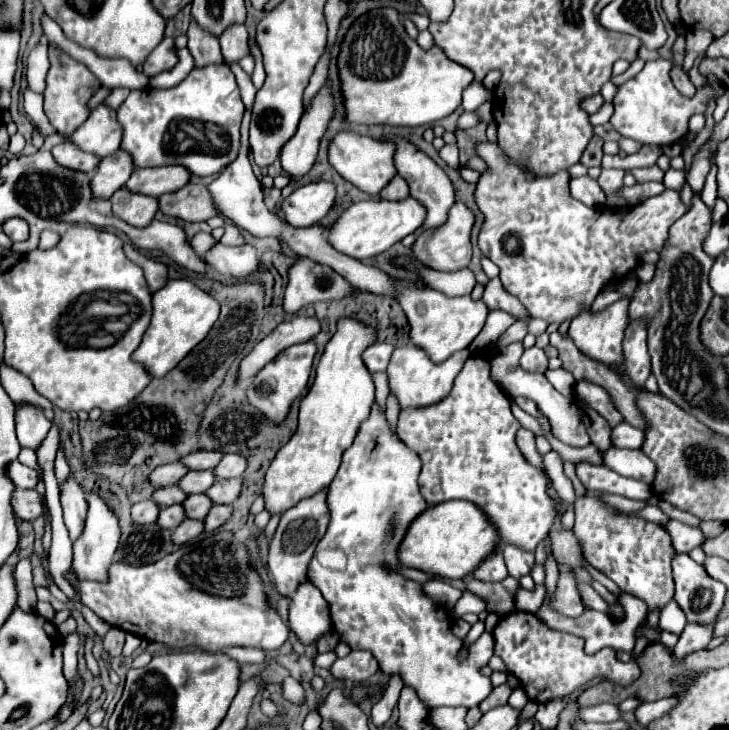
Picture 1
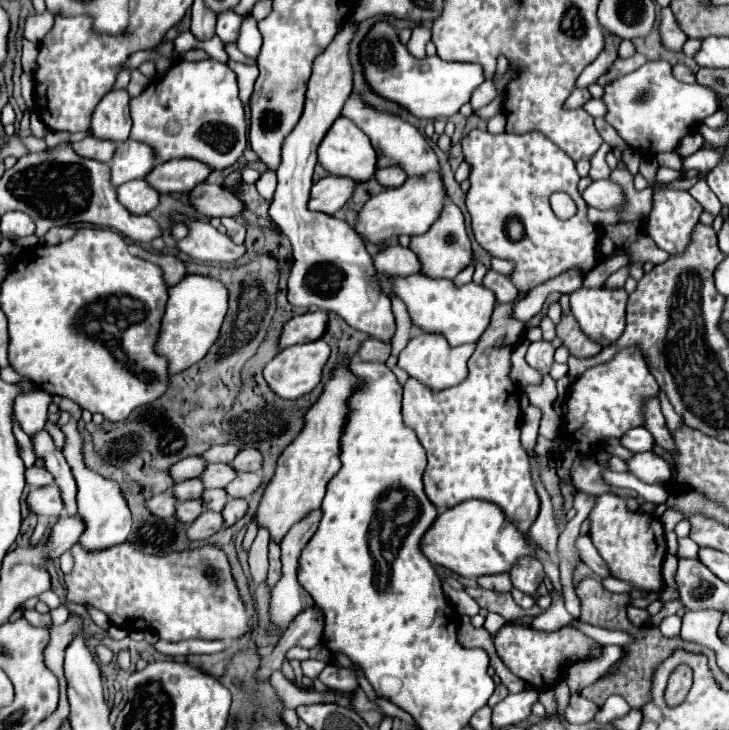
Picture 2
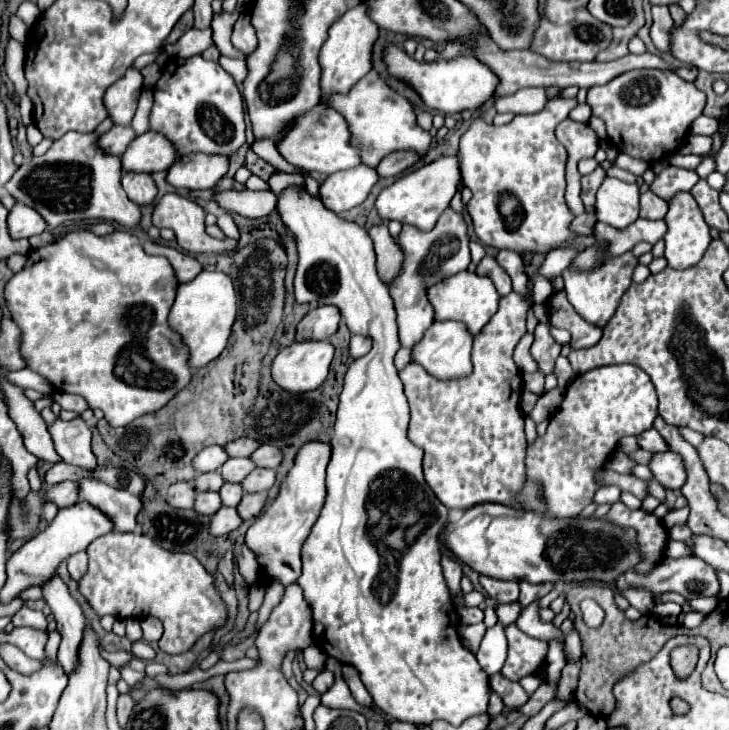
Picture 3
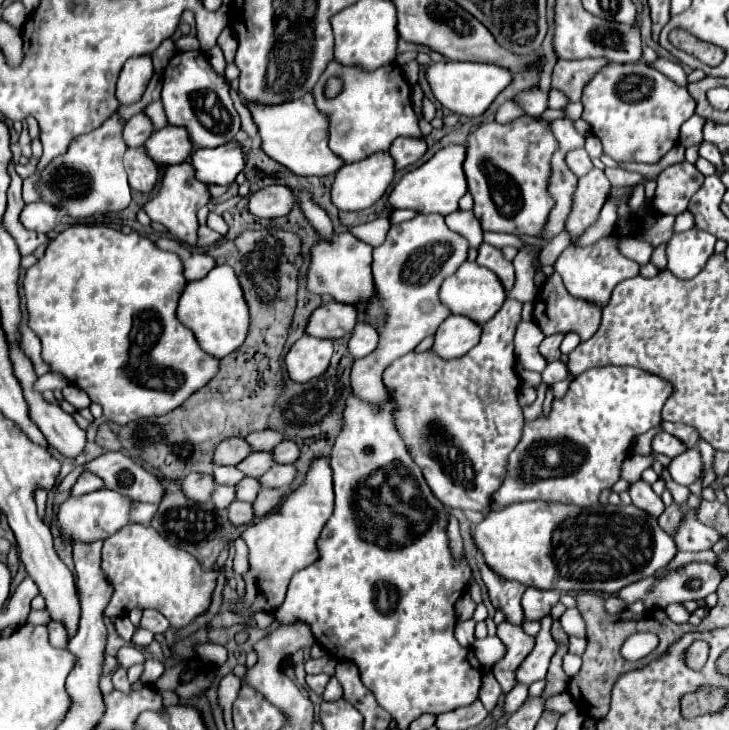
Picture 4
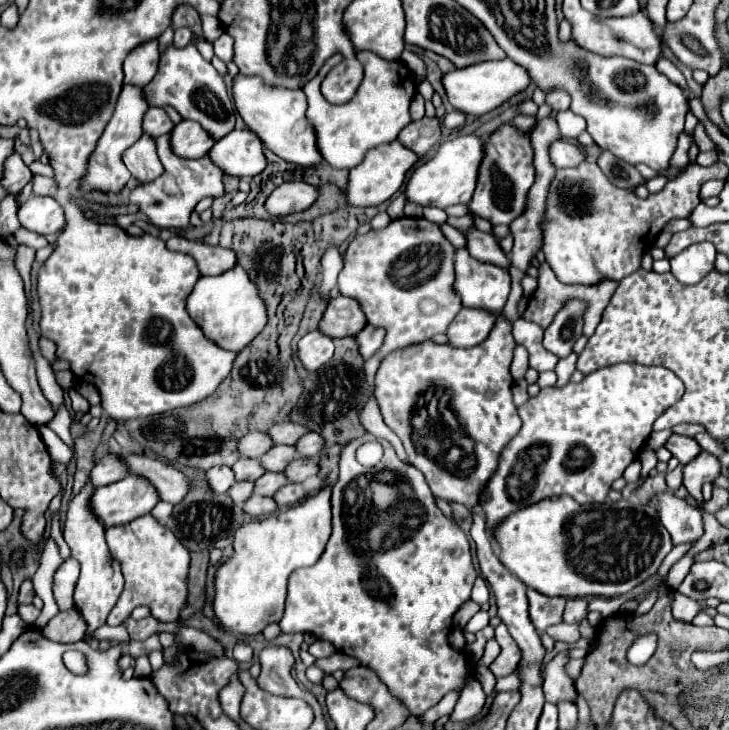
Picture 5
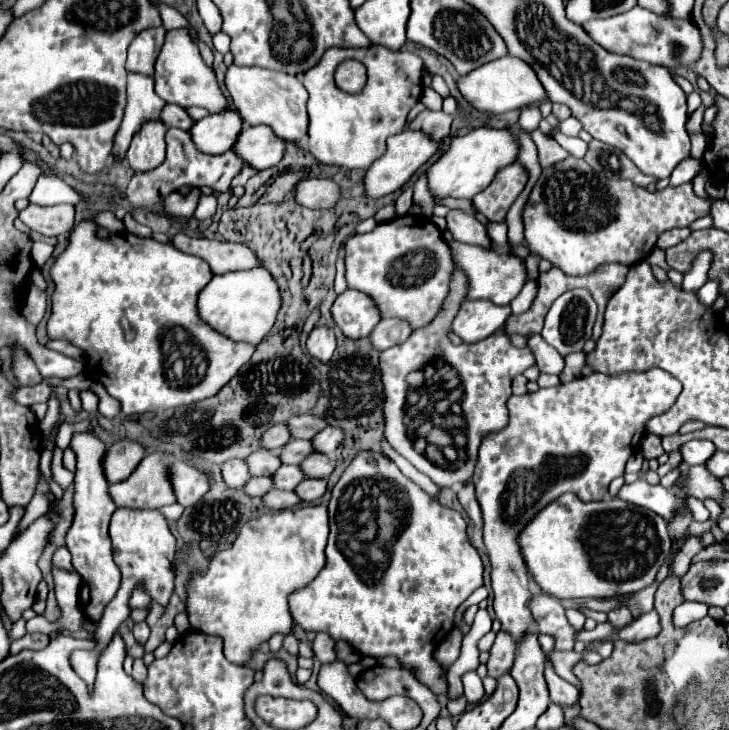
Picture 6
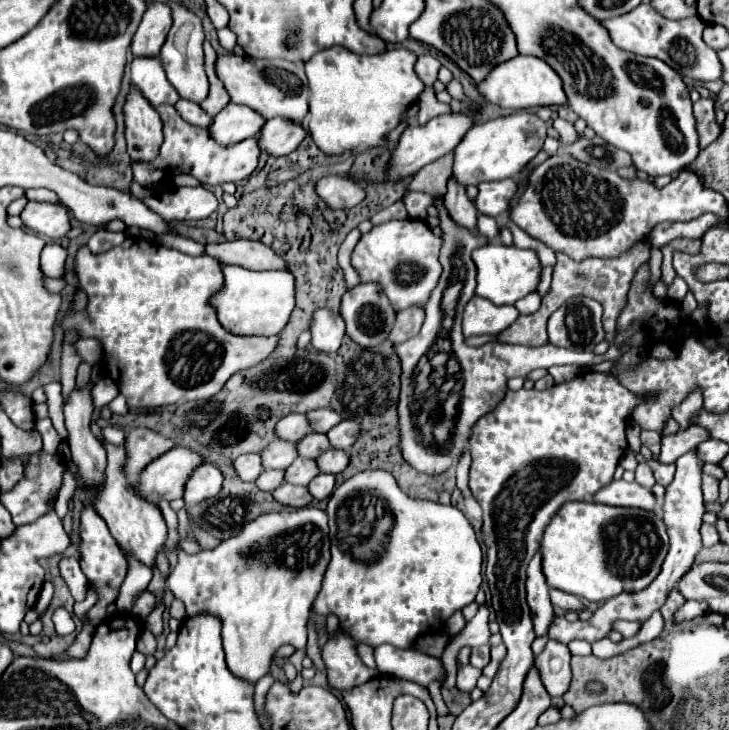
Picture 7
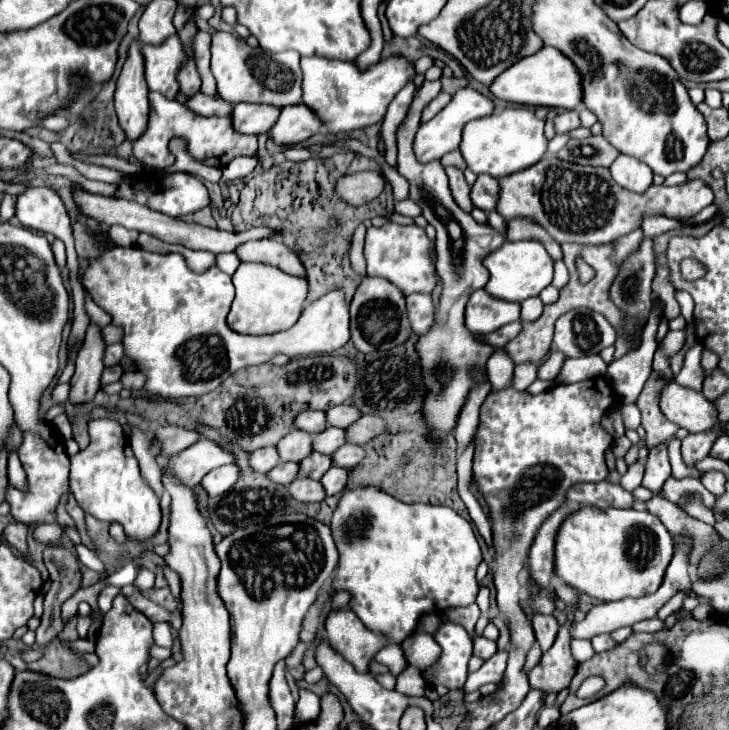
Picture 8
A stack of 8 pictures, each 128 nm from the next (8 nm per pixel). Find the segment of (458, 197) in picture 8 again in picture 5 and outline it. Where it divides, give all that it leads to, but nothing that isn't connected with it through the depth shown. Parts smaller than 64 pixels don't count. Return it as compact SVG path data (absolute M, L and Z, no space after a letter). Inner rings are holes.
M476 228L466 232L466 248L472 256L476 256L476 260L484 260L502 268L508 268L510 260L508 256L502 252L502 248L498 246L496 238L488 232L480 232Z

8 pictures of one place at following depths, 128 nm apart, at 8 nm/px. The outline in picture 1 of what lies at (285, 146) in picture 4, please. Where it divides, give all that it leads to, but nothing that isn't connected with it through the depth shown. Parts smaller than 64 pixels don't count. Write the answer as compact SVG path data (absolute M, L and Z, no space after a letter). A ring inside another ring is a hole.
M340 130L328 146L328 162L344 180L352 182L362 192L378 194L380 188L384 188L384 184L388 184L388 178L392 178L396 174L394 160L392 160L394 150L396 148L392 148L392 144L388 144L388 142L378 142L374 138L360 136L358 132L350 132L350 130Z

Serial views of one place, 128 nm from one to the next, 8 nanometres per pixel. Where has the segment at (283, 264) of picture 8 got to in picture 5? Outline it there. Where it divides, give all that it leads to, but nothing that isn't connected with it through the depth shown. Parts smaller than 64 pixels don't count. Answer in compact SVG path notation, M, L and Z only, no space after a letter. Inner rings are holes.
M172 236L170 240L166 240L166 246L176 252L192 254L192 258L196 258L198 262L202 276L220 276L238 264L238 258L230 248L208 246L202 242L186 240L182 236Z

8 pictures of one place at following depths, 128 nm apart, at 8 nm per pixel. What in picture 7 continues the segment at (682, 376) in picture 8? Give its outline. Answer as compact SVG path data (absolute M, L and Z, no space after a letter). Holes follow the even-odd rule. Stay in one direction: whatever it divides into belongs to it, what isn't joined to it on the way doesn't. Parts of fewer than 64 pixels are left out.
M694 390L688 398L684 398L676 408L672 408L672 418L680 424L680 428L688 426L688 416L692 416L692 412L698 412L698 408L702 406L702 392Z

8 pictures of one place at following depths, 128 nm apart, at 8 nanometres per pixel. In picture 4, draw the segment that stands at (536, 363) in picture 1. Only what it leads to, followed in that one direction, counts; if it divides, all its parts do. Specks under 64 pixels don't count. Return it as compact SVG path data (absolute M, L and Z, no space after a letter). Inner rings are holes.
M558 332L558 334L552 334L552 336L546 336L544 342L540 344L540 352L542 356L548 360L548 362L554 362L560 358L560 342L564 340L564 332Z

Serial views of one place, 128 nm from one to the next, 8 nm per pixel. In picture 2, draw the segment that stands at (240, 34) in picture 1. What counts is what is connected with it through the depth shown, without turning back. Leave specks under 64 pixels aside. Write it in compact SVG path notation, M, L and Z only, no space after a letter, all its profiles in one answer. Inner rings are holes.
M220 12L216 16L216 34L220 36L220 40L224 44L236 42L238 30L240 30L240 22L242 22L242 16L238 16L234 12Z

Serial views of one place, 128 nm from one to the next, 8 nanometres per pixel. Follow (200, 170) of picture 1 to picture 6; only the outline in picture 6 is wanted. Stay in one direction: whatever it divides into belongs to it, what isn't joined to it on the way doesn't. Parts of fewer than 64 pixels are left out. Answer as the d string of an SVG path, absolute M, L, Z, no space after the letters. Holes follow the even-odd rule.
M188 28L170 30L166 34L166 42L164 42L162 52L156 60L154 80L156 80L158 96L162 96L168 104L178 104L182 108L202 106L202 108L208 108L210 114L222 112L228 106L228 102L216 82L214 70L204 64L200 50L198 50L198 44L192 40Z

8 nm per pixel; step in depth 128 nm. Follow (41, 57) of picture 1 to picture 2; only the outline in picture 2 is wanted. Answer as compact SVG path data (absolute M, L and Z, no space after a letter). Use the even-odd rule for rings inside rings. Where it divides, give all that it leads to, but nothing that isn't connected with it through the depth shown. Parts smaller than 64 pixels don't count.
M22 38L22 68L30 76L36 70L36 56L38 56L38 46L34 42Z

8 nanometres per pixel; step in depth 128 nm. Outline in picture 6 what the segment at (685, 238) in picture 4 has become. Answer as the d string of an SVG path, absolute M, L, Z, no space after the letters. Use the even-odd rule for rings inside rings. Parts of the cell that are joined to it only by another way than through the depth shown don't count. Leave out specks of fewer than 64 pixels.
M700 252L700 256L694 260L690 272L684 274L682 288L684 288L686 292L696 292L698 288L702 288L702 286L706 284L710 260L712 260L712 254L710 254L710 252Z

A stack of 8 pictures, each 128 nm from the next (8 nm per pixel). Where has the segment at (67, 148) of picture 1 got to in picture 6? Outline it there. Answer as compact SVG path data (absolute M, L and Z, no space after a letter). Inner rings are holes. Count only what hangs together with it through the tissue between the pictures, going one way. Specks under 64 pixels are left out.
M166 104L164 106L164 112L160 114L160 120L164 120L164 124L170 128L170 126L178 126L182 130L190 130L196 122L188 116L188 112L182 108L182 106L172 106L172 104Z

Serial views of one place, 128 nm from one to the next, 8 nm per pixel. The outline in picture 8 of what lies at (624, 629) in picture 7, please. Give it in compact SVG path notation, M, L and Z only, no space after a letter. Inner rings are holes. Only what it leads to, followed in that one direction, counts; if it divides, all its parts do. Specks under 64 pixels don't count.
M648 618L648 620L632 626L634 632L656 632L656 630L662 630L662 628L664 628L664 622L660 618Z

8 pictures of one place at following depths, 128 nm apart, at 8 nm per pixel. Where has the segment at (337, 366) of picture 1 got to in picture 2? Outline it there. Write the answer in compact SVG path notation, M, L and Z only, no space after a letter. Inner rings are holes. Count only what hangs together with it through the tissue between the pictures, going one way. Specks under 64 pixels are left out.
M348 366L332 370L332 378L326 384L320 400L308 412L308 424L304 432L284 450L272 482L266 486L256 512L256 524L266 528L276 544L288 534L288 530L306 518L312 510L320 508L328 480L340 470L340 428L344 428L344 414L348 414L346 400L352 394L356 378L348 372Z

